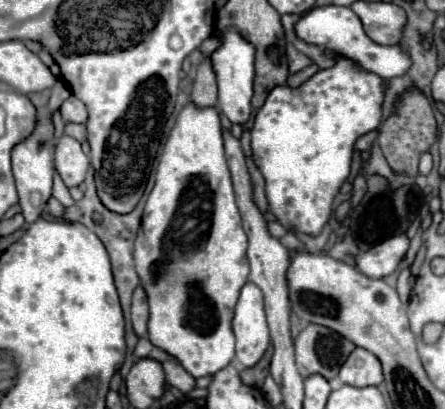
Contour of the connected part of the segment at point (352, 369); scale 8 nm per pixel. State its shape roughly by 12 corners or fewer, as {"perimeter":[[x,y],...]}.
{"perimeter":[[356,348],[338,376],[358,388],[384,380],[380,360]]}

